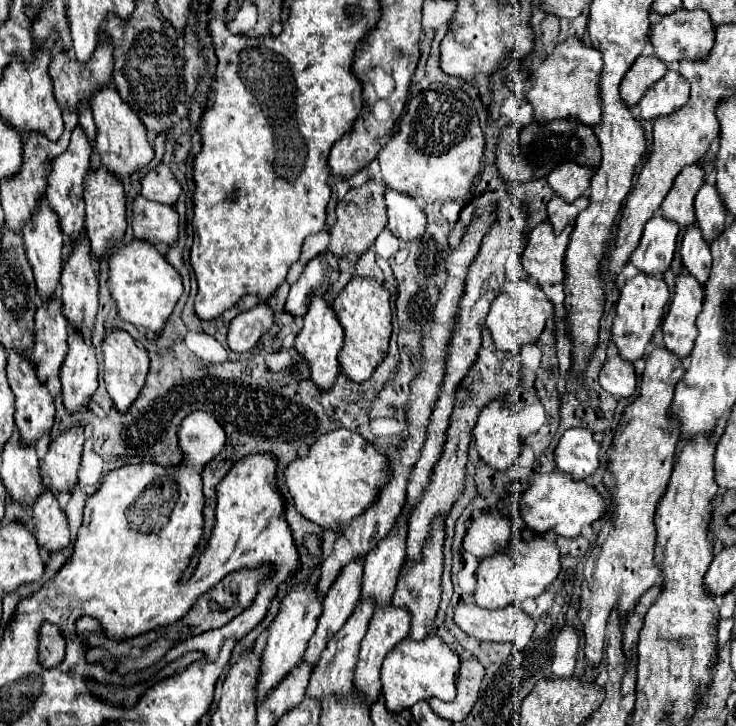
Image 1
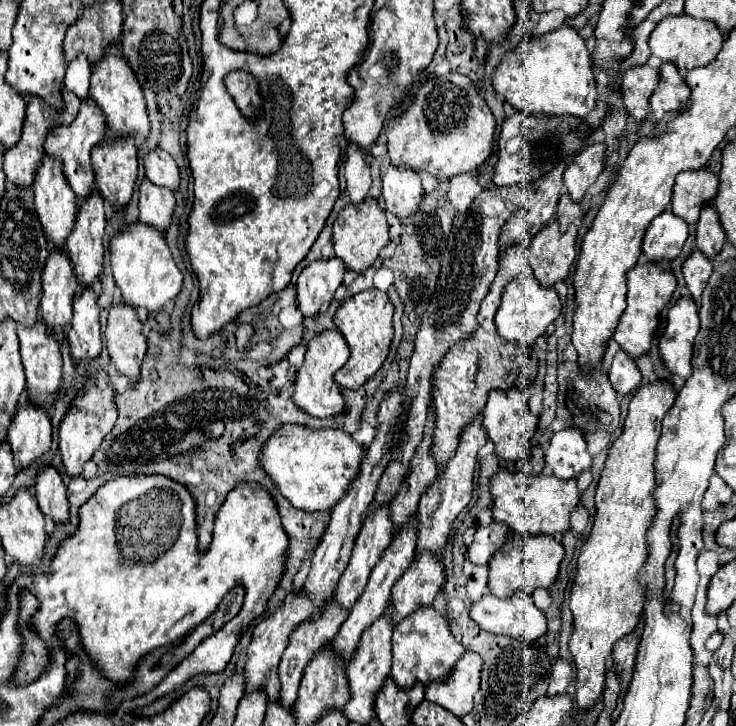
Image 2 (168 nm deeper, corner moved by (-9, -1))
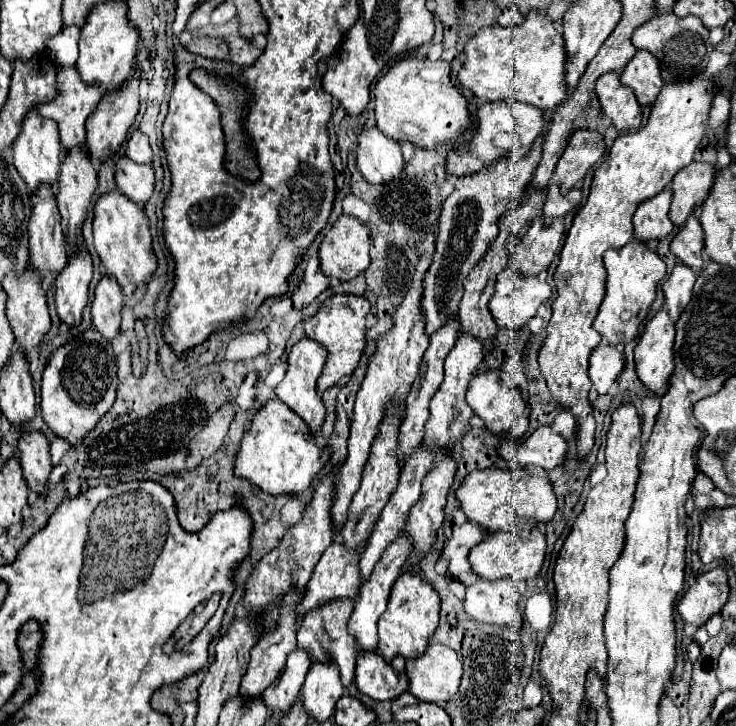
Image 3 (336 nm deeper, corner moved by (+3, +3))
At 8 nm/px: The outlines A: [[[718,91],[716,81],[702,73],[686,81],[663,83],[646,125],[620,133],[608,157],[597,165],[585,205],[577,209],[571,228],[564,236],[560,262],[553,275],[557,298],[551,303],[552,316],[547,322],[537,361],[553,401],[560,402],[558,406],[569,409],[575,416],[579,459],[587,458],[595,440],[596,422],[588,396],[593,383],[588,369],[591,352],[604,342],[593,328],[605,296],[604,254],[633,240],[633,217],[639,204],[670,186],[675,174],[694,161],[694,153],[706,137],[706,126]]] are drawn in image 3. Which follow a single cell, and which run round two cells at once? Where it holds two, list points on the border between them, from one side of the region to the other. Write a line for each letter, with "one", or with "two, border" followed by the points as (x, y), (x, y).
A: one

